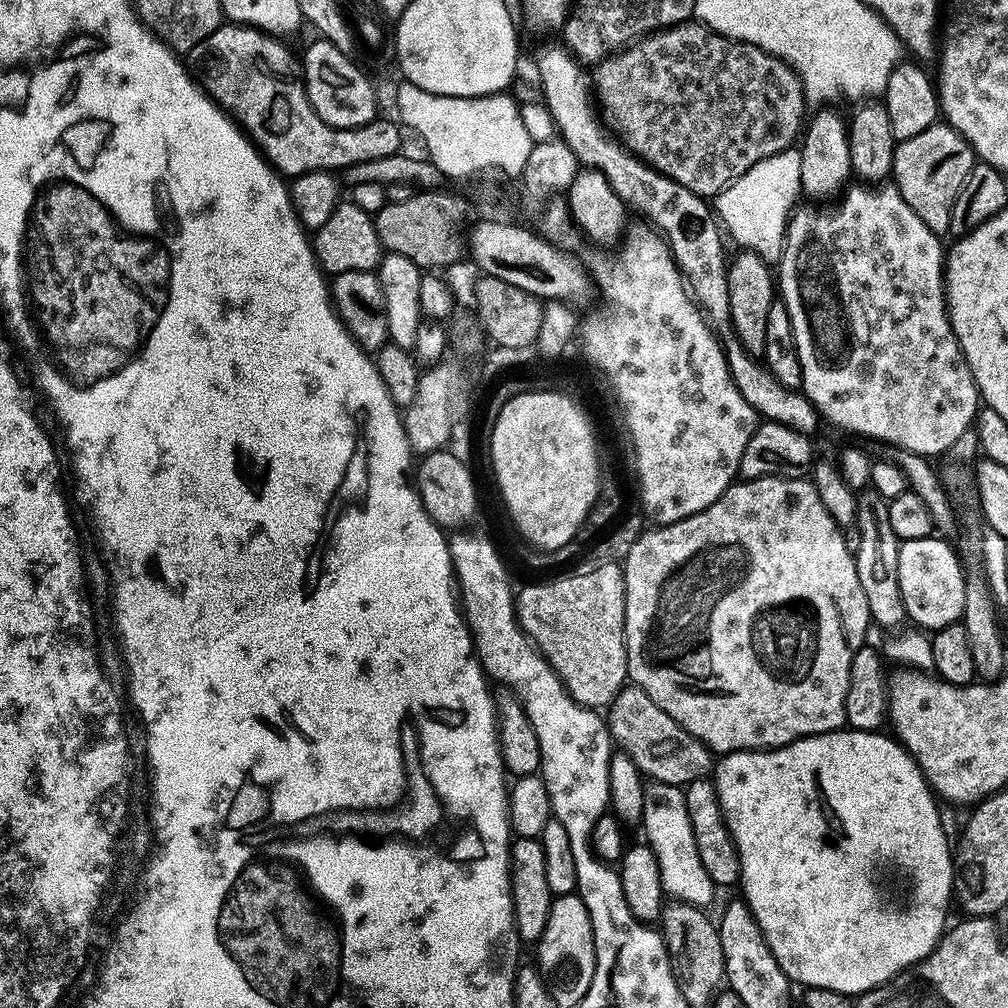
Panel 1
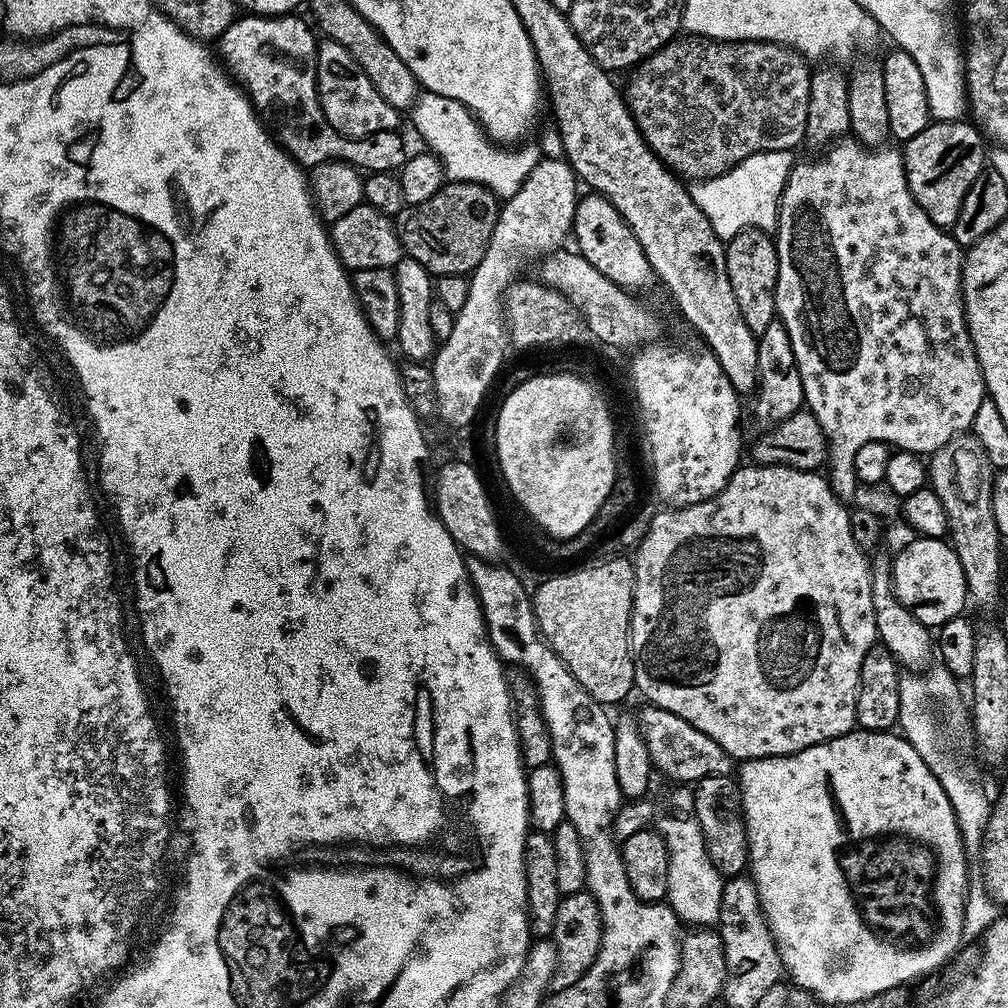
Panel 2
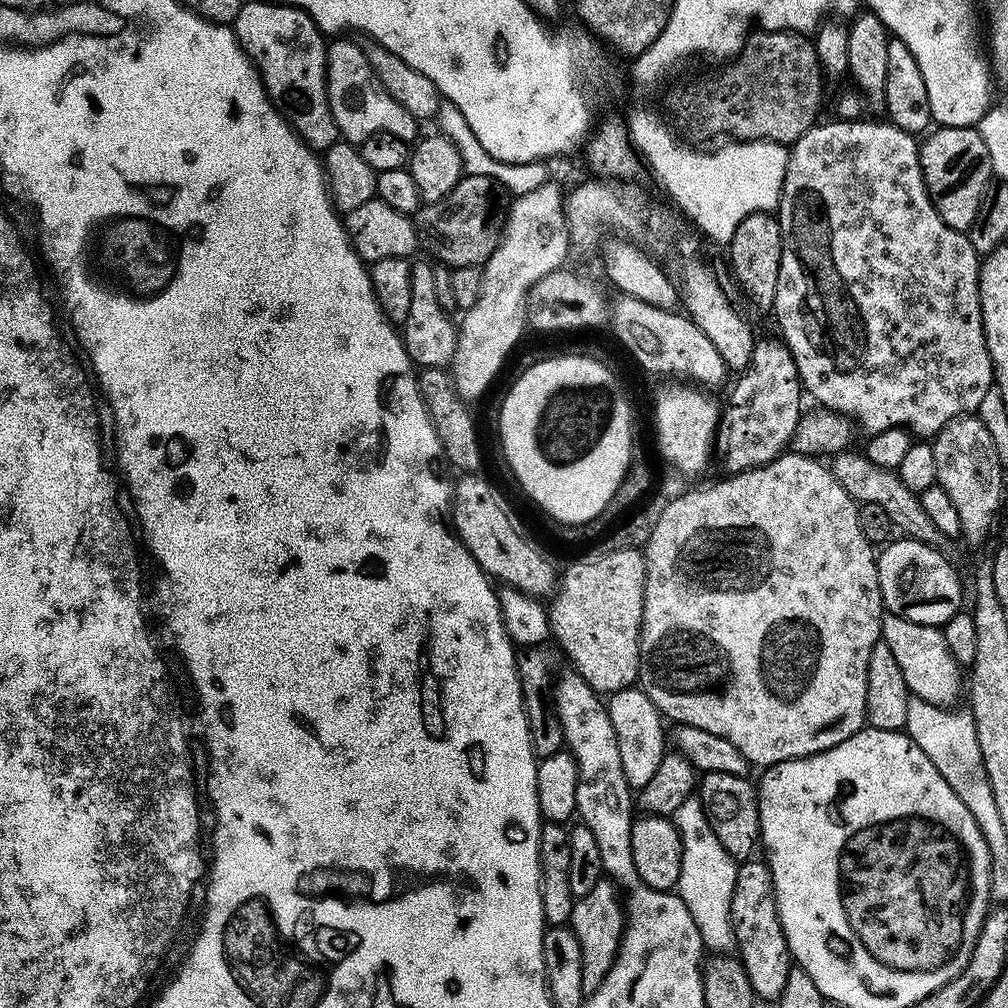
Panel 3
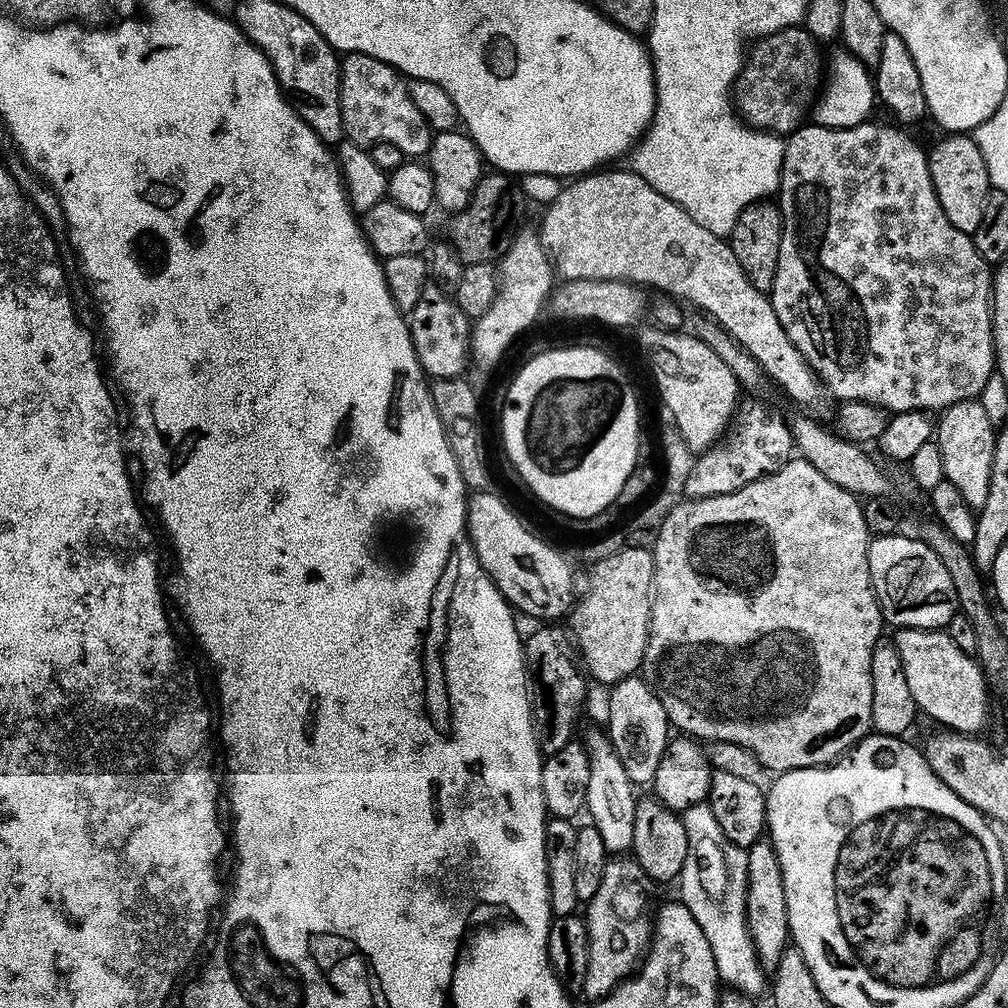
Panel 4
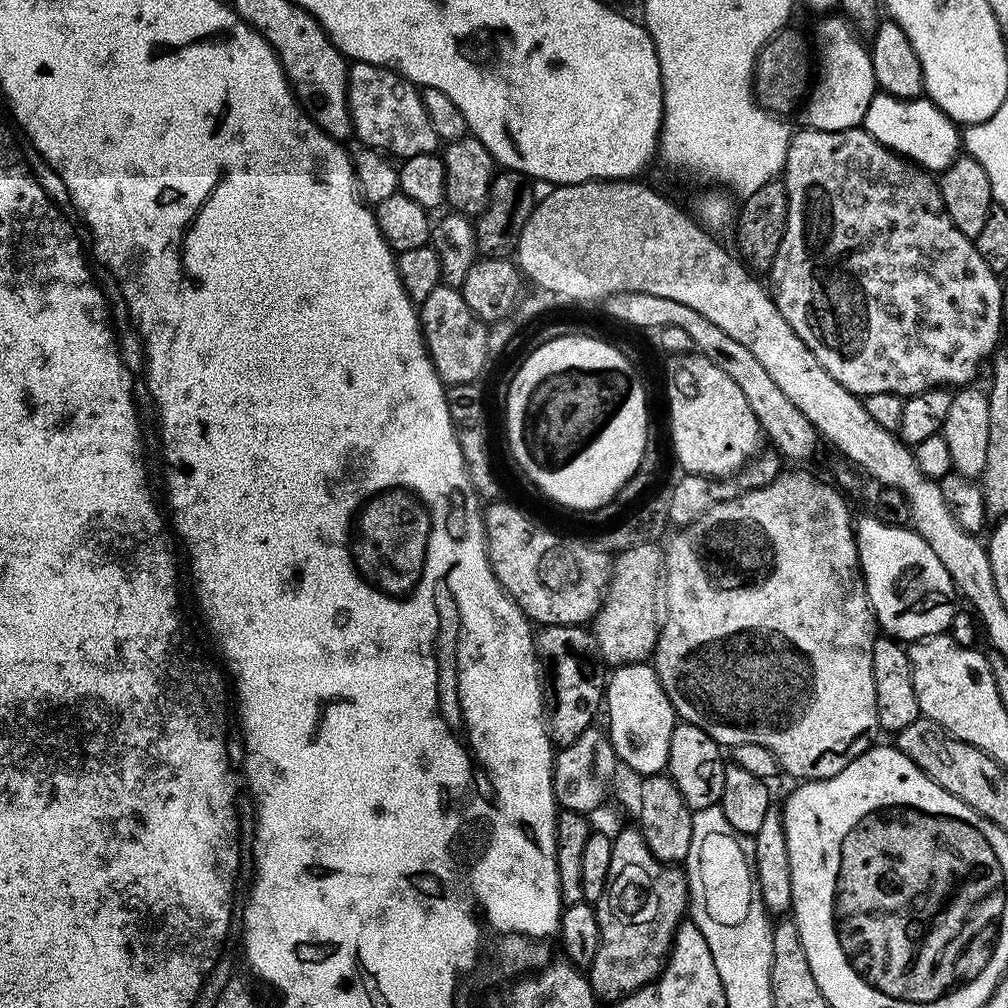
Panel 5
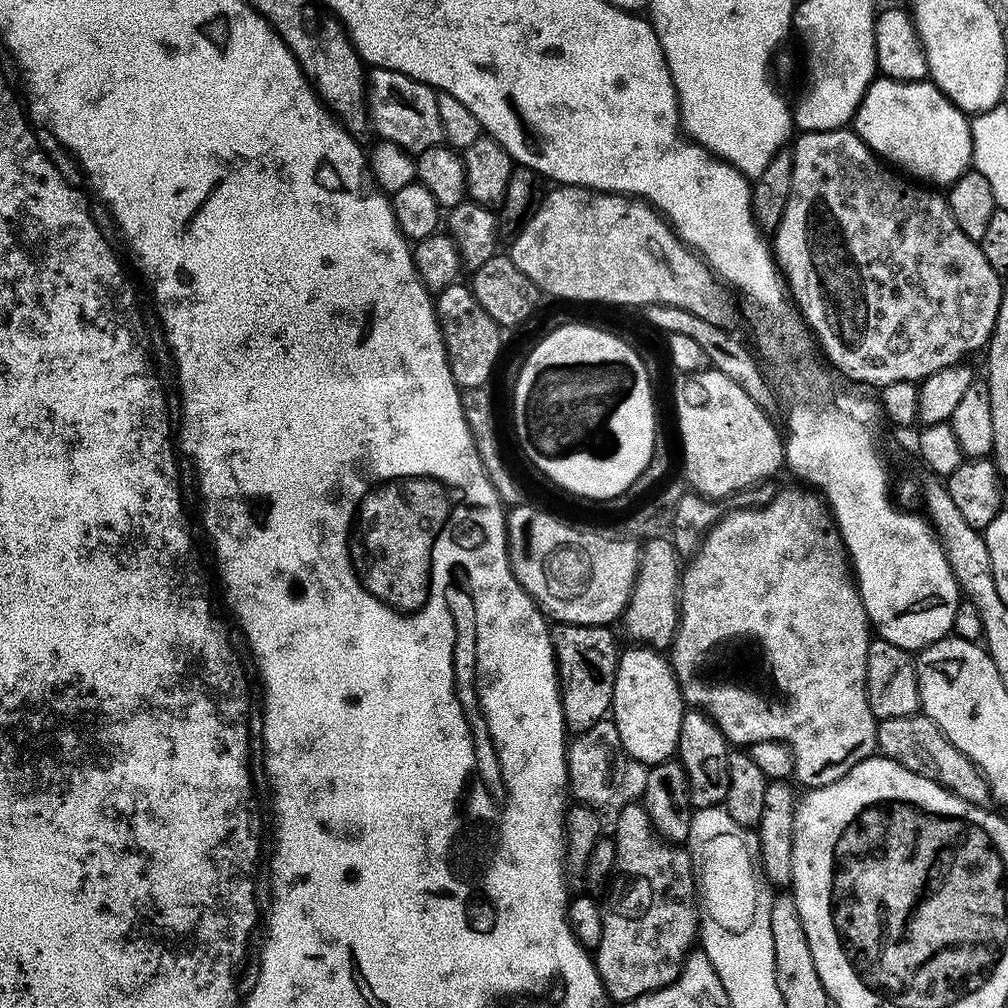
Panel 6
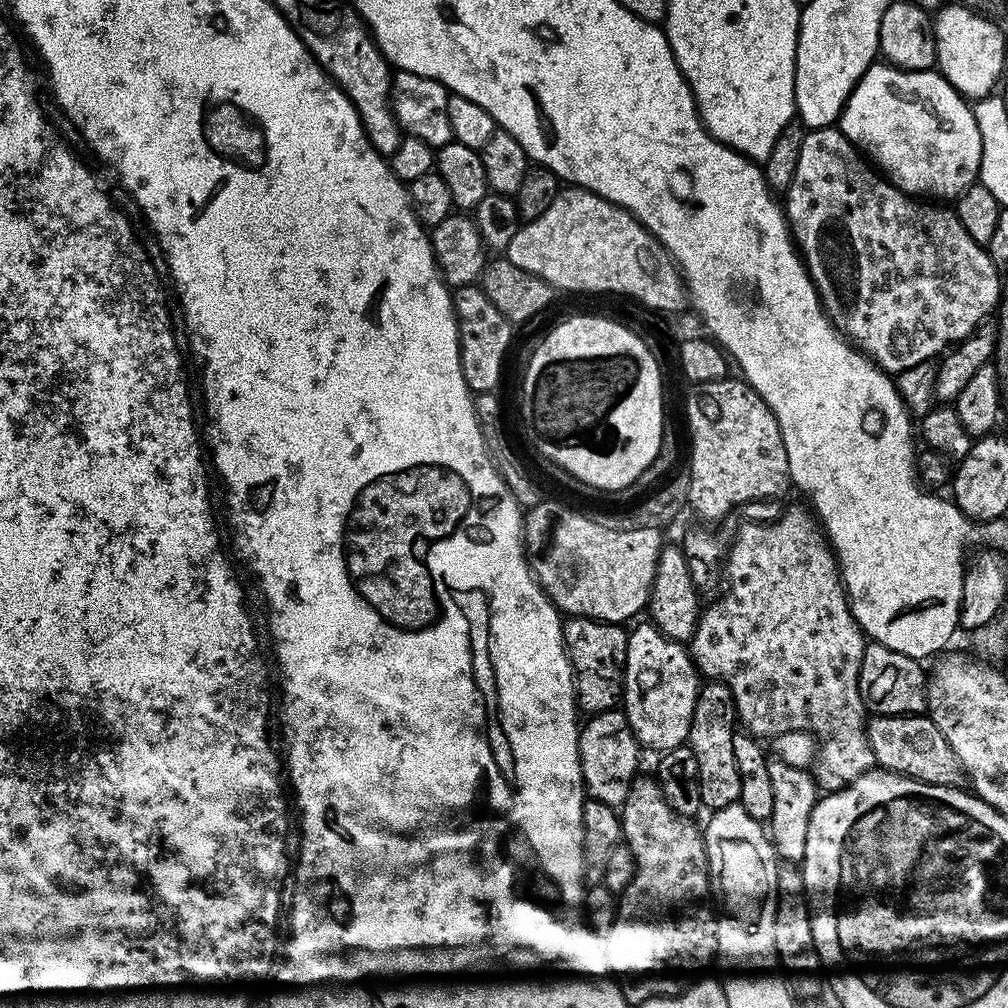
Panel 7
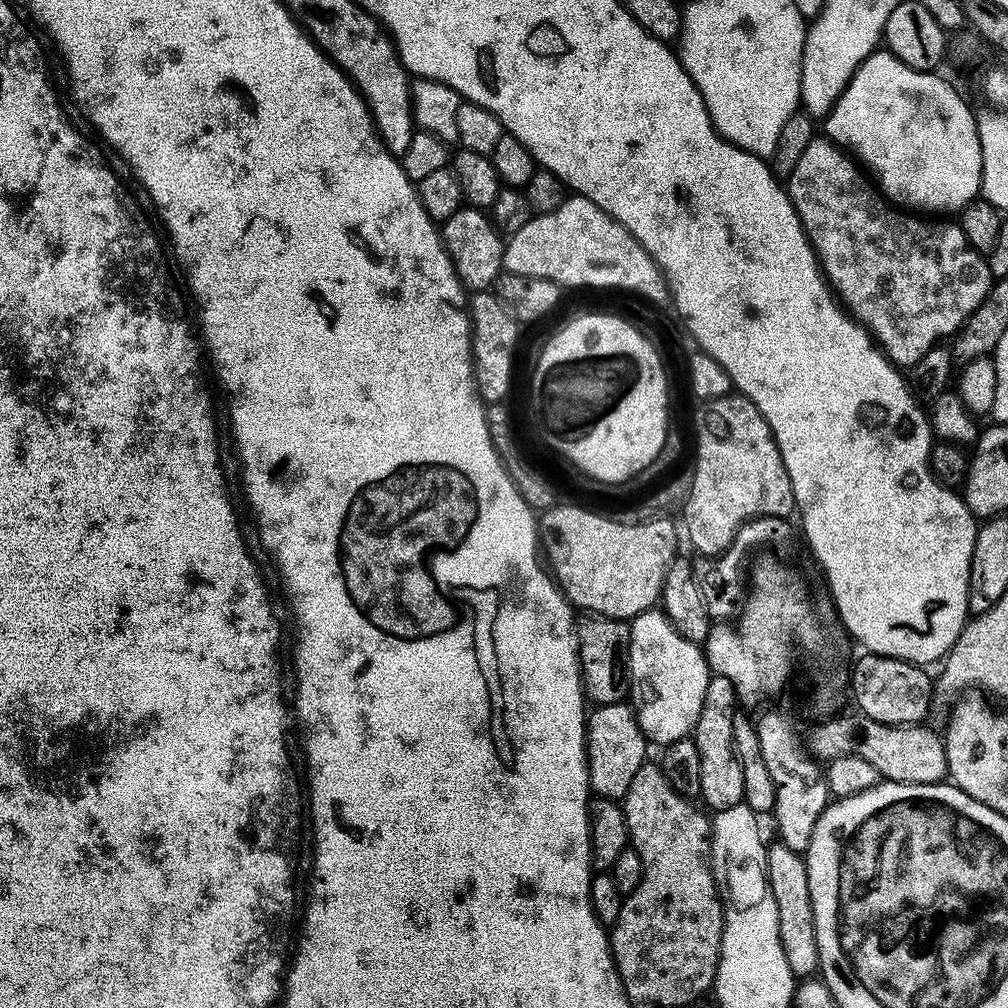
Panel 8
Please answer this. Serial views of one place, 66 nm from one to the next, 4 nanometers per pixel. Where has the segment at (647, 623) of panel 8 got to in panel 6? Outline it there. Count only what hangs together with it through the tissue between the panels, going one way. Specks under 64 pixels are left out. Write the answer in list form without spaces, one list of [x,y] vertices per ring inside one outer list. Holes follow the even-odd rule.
[[[651,646],[628,647],[632,648],[625,647],[616,663],[610,719],[616,724],[623,755],[651,766],[673,759],[678,748],[676,731],[686,723],[686,705],[669,657]]]

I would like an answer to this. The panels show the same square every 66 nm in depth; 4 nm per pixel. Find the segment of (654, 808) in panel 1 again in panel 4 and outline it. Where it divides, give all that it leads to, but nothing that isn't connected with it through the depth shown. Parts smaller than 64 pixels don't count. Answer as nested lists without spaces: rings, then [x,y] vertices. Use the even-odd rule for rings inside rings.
[[[708,803],[695,804],[682,813],[684,833],[688,849],[686,862],[678,877],[680,884],[679,899],[694,914],[694,922],[702,926],[702,934],[706,934],[706,942],[710,942],[710,950],[714,950],[716,973],[729,989],[735,990],[749,998],[756,998],[760,991],[766,988],[766,973],[760,967],[752,939],[748,933],[748,919],[744,910],[744,894],[746,891],[746,876],[742,871],[742,856],[733,850],[728,839],[722,834],[722,826],[718,826],[718,818],[710,810]]]

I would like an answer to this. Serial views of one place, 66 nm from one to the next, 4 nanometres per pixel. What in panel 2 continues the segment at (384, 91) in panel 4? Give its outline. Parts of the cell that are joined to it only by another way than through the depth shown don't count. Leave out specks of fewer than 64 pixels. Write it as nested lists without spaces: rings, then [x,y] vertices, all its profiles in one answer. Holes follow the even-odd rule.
[[[327,38],[316,45],[316,97],[320,100],[326,122],[349,140],[363,140],[378,132],[394,132],[401,127],[401,113],[382,98],[349,51]]]

